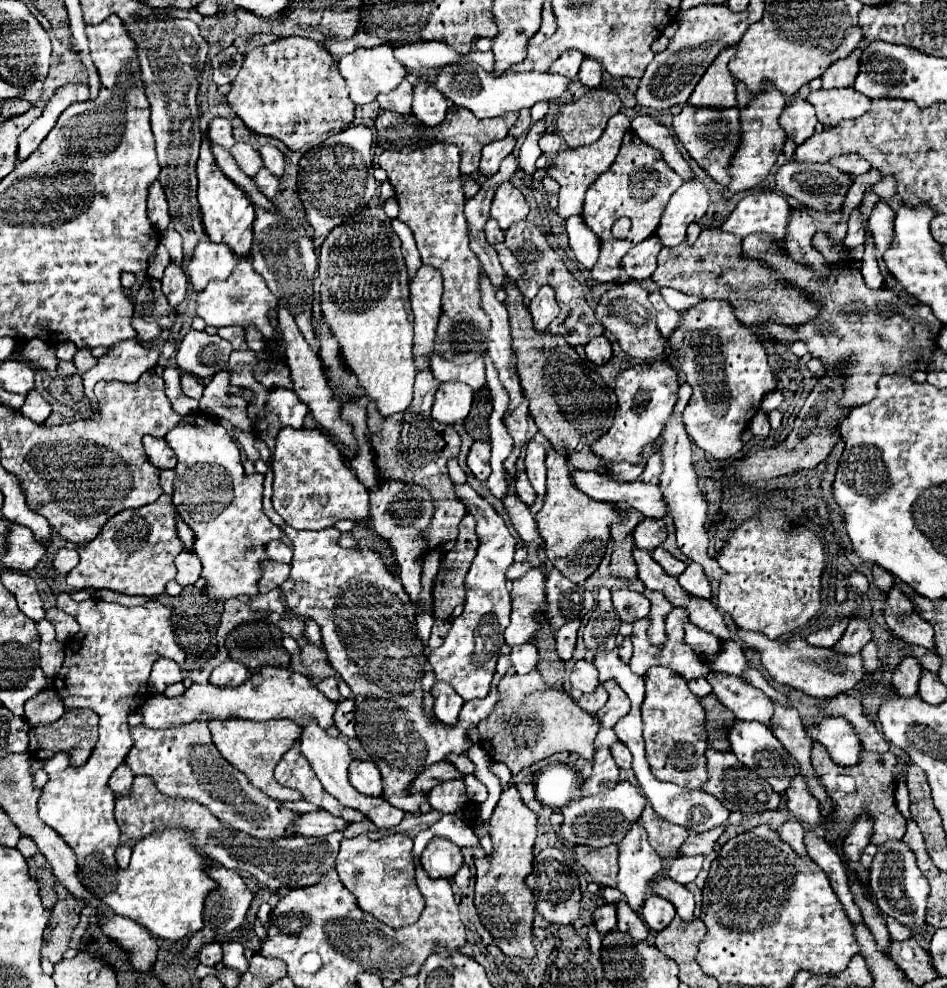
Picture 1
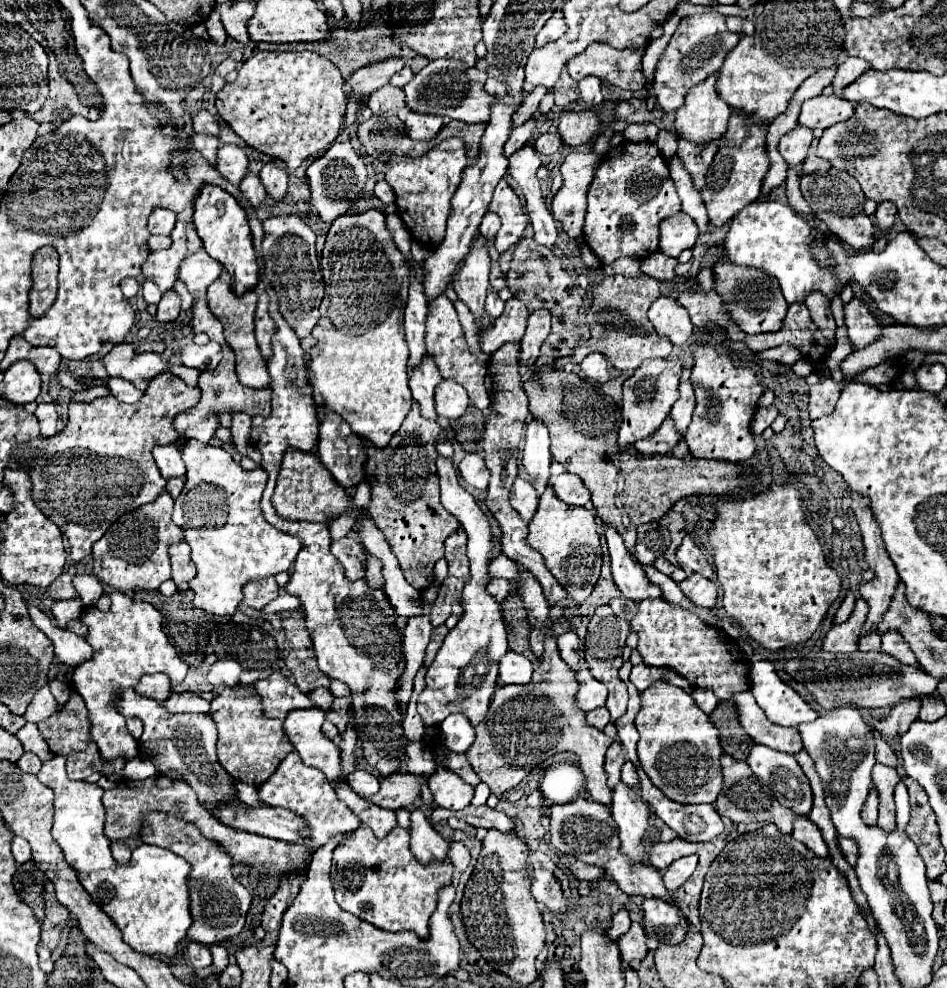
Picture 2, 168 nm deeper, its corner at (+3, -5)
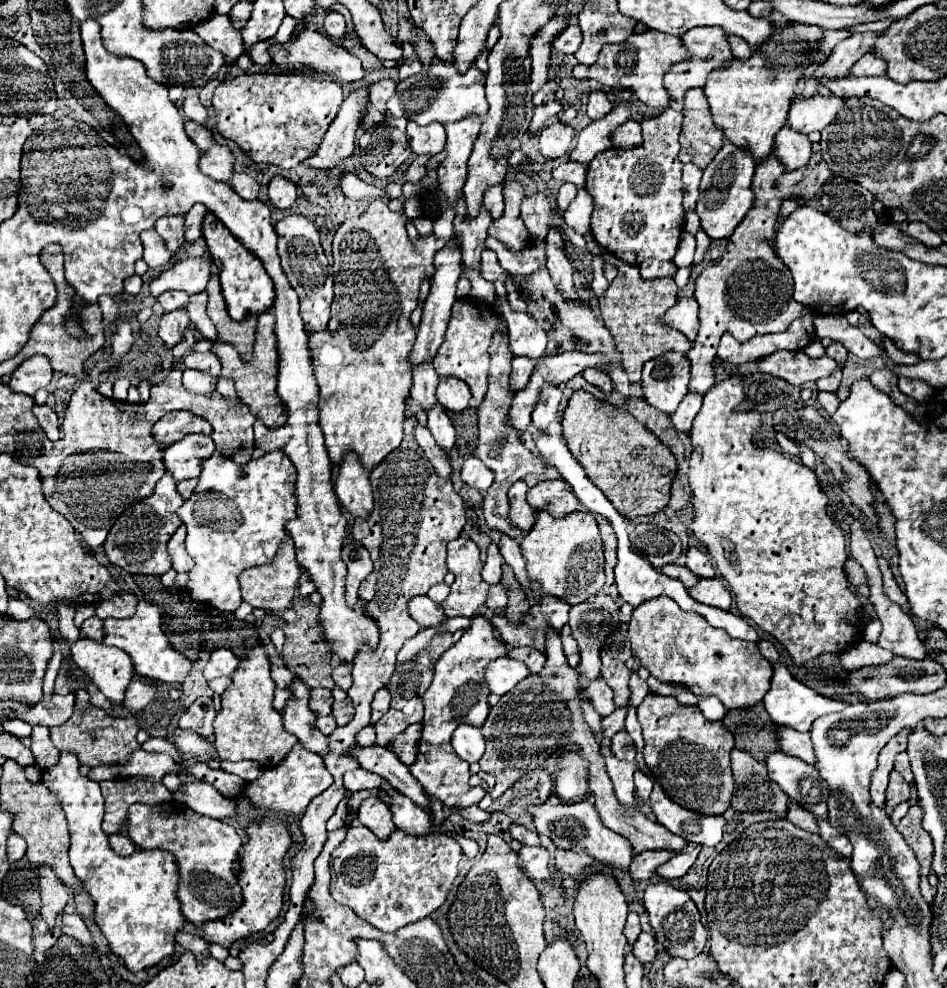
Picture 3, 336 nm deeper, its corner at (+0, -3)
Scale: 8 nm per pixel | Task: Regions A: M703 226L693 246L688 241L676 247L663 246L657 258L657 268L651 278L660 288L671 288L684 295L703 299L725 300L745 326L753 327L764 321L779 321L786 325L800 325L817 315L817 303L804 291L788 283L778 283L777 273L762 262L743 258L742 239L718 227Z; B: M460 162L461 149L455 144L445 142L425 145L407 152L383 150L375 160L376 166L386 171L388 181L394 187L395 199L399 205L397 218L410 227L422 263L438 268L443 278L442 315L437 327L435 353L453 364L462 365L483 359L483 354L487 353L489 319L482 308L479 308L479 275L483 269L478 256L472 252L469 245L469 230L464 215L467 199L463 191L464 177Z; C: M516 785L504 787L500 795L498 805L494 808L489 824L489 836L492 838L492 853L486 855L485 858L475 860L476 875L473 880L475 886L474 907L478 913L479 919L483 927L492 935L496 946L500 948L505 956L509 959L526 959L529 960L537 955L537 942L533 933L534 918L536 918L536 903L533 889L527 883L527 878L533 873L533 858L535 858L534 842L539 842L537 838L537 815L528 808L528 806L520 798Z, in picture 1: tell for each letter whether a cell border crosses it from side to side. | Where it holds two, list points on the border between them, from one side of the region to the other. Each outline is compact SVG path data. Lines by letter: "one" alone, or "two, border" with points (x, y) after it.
A: one
B: one
C: one

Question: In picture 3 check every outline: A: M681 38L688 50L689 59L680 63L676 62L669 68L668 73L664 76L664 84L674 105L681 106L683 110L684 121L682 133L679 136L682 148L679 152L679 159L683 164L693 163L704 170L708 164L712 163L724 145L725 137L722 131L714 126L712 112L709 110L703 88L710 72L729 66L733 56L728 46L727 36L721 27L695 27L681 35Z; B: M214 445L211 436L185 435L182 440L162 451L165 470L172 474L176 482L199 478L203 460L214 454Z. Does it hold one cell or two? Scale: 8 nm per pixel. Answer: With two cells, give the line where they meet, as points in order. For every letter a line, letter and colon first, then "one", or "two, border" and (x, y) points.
A: two, border (702, 88), (693, 87), (689, 89), (684, 94), (681, 105)
B: one

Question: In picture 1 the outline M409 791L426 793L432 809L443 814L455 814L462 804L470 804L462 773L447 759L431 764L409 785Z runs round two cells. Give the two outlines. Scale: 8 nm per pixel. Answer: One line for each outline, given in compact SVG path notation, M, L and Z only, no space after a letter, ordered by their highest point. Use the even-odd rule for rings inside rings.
M447 759L440 760L431 764L428 768L422 771L422 773L414 779L411 785L409 785L409 791L416 793L426 793L441 784L442 782L447 782L448 780L455 780L463 778L462 773L458 772Z
M463 778L448 780L434 786L428 792L427 799L432 809L439 810L443 814L455 814L462 810L462 804L470 804L467 788Z

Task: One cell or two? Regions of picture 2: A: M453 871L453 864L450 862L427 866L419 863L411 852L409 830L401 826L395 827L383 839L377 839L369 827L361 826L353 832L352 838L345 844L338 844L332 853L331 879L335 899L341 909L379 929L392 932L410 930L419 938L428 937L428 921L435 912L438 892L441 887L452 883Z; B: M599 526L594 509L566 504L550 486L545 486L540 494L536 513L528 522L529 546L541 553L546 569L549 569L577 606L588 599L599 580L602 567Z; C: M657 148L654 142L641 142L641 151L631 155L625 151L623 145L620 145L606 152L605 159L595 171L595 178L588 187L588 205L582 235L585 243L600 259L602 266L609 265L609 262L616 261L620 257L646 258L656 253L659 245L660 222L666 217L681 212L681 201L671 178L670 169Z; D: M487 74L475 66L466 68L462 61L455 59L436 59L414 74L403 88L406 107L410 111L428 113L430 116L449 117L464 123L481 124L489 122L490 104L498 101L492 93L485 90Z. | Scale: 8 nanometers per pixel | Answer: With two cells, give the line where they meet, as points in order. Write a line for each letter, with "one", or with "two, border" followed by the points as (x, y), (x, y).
A: one
B: one
C: one
D: one

